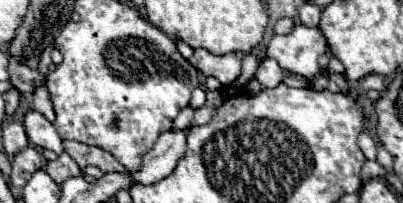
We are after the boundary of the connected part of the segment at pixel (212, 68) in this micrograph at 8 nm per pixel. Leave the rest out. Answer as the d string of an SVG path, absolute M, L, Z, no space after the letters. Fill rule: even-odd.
M195 49L191 63L195 69L199 69L205 77L215 77L223 85L231 85L241 75L241 57L237 53L227 55L213 55L207 49Z

